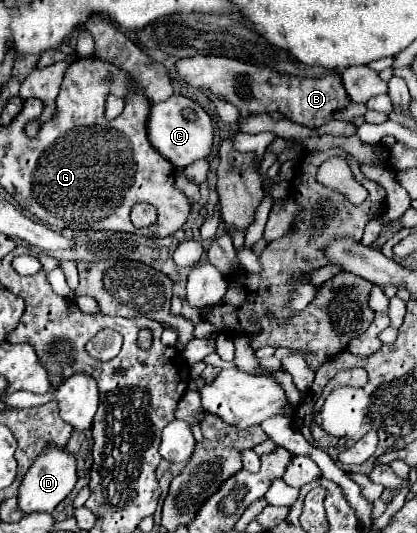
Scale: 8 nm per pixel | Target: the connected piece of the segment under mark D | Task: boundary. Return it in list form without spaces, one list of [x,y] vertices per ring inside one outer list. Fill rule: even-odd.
[[[47,445],[37,459],[33,461],[33,465],[29,467],[29,471],[25,473],[21,485],[19,485],[19,509],[23,509],[25,513],[37,513],[37,511],[53,511],[75,487],[77,483],[77,461],[75,455],[67,451],[67,447],[57,447],[57,445]]]

